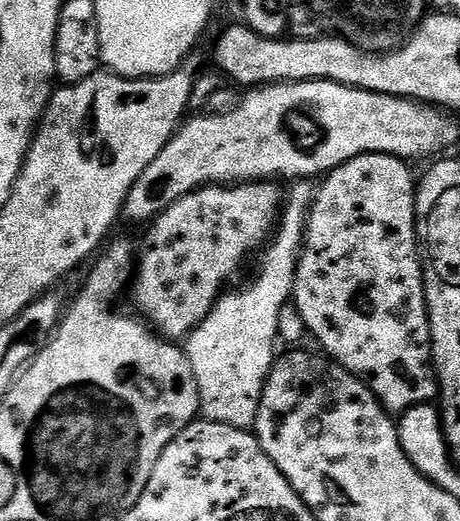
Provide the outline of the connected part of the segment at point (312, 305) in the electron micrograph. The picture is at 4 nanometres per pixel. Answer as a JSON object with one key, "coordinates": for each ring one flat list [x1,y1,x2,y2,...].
{"coordinates":[[361,155,329,172,321,180,322,187,320,183,306,220,305,242,298,260,298,272,292,298,292,303,298,308,307,332,311,336,314,334,322,342,323,349,321,348,321,350,346,370,358,376,394,417,401,416,402,412,408,410,409,407,430,403,433,395,435,398,439,394,438,377,434,373,434,365,430,357,430,314,426,308,426,280,424,263,420,258,418,217,414,213,416,175,414,179,410,167,411,164,407,160,397,159,395,155]]}

